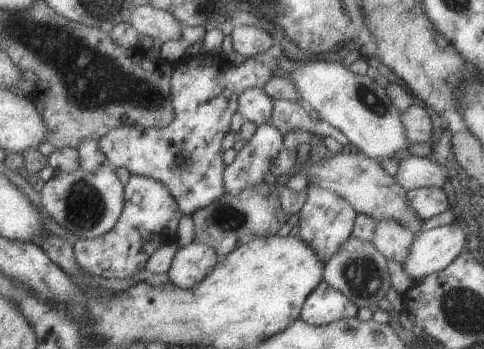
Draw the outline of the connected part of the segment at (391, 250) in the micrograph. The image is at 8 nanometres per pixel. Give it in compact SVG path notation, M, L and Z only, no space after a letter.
M391 219L375 221L375 231L371 243L383 257L399 264L409 255L409 245L415 239L409 229Z

